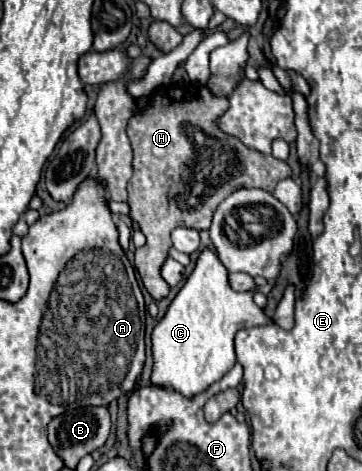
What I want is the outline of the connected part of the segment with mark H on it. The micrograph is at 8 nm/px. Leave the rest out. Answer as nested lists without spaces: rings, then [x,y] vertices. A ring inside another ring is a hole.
[[[195,86],[195,88],[165,88],[159,94],[155,94],[157,102],[151,102],[147,112],[137,112],[129,120],[127,136],[133,146],[133,176],[127,184],[129,192],[129,218],[133,218],[141,232],[145,234],[147,242],[143,248],[137,248],[134,253],[134,267],[147,292],[161,300],[169,294],[169,284],[161,278],[159,268],[167,258],[167,250],[171,248],[171,230],[175,226],[187,226],[195,230],[207,230],[211,226],[211,218],[217,212],[219,204],[231,196],[239,188],[263,188],[267,192],[273,192],[279,180],[291,176],[291,168],[287,162],[279,162],[273,156],[265,156],[261,152],[255,152],[247,146],[243,146],[237,138],[231,138],[223,134],[215,126],[215,118],[227,110],[229,100],[225,96],[215,96],[207,86]]]

